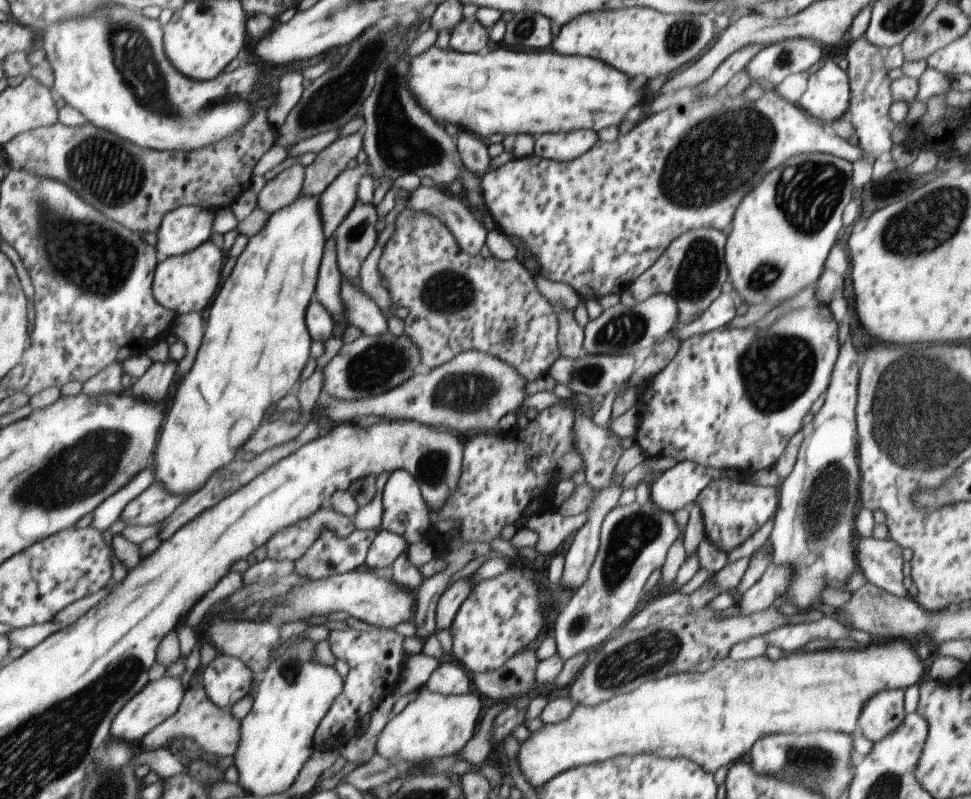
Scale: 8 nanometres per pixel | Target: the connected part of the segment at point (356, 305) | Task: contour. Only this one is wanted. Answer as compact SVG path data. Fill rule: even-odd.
M345 276L343 296L348 308L349 324L361 330L363 335L378 337L388 331L388 320L380 308L363 292L354 287Z

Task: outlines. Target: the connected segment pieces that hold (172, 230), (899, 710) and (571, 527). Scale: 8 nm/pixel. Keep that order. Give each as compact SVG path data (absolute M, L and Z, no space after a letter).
M185 205L171 211L158 234L159 252L166 257L184 255L210 241L216 211L205 205Z
M885 689L870 697L859 716L858 733L873 743L889 736L904 721L905 691Z
M542 511L531 516L528 520L527 528L538 534L538 541L535 545L539 554L554 554L554 551L561 550L567 542L575 535L575 533L586 523L587 514L582 512L577 516L564 518L555 511Z

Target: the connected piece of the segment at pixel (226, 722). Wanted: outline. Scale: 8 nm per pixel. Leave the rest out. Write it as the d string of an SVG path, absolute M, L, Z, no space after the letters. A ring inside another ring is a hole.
M204 671L200 682L190 688L189 696L184 702L183 708L172 719L169 719L166 724L162 724L160 727L152 730L142 740L142 748L159 750L166 748L166 746L171 746L174 741L181 738L194 738L194 740L198 740L202 750L208 752L208 755L216 754L218 757L223 757L235 756L238 753L243 722L233 717L230 708L224 709L219 705L215 705L207 694L203 680Z

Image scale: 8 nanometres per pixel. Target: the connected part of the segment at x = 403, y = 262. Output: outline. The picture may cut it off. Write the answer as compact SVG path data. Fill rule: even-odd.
M406 207L395 220L396 230L384 246L378 273L388 283L394 306L405 316L405 334L418 345L420 361L434 369L450 363L465 351L479 351L508 364L526 381L534 381L556 364L558 318L548 300L540 294L532 274L516 258L503 262L494 258L471 256L455 240L445 222L428 212Z

